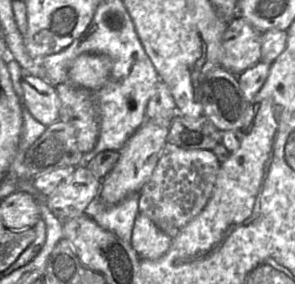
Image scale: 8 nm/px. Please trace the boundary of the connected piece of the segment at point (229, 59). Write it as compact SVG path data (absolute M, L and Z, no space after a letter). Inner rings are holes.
M235 17L222 37L221 67L239 75L261 61L261 34L244 18Z

